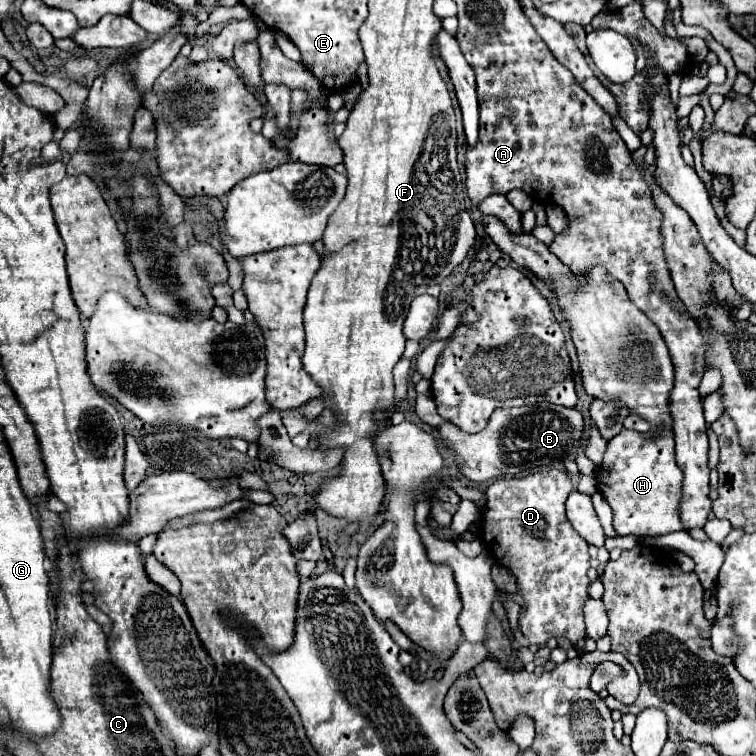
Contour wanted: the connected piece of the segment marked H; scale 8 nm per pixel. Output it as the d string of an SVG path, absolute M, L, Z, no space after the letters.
M622 430L608 442L596 481L597 489L614 512L614 530L620 536L632 534L644 538L680 530L682 472L674 458L674 436L648 440L648 434Z

